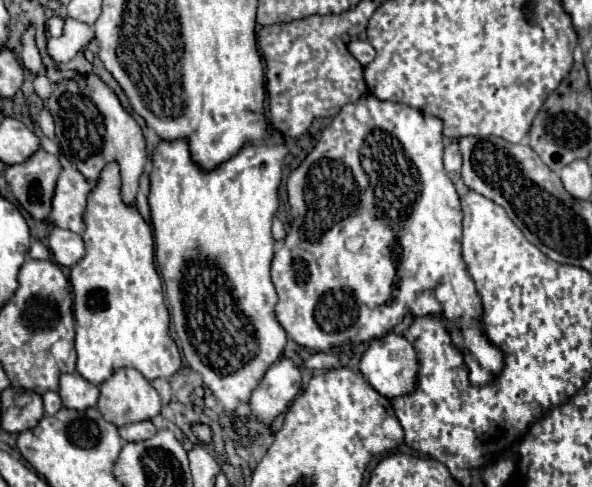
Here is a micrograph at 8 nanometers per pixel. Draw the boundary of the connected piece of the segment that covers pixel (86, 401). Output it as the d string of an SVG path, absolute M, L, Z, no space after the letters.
M79 372L63 374L59 384L59 396L63 400L63 406L73 410L85 410L89 406L95 406L99 398L99 386L87 382Z

